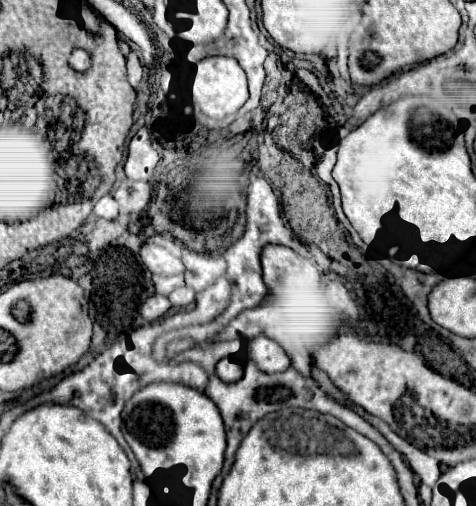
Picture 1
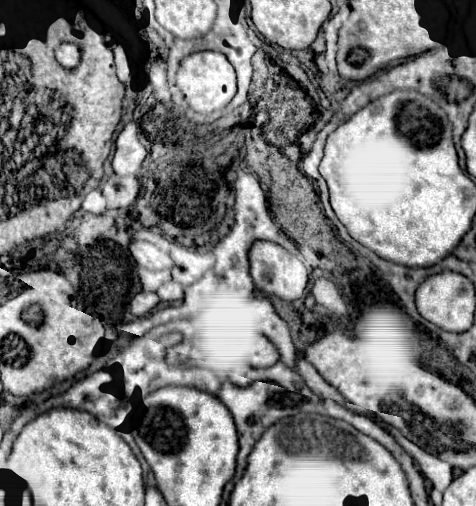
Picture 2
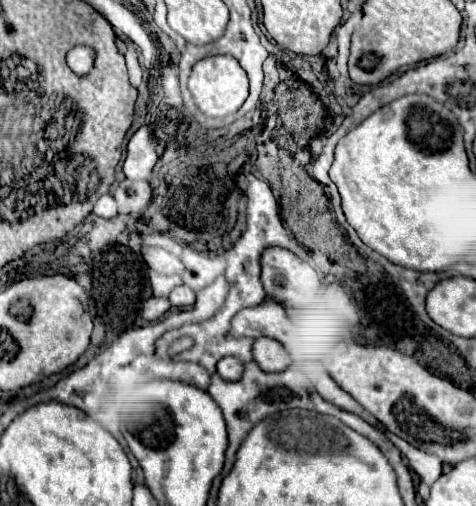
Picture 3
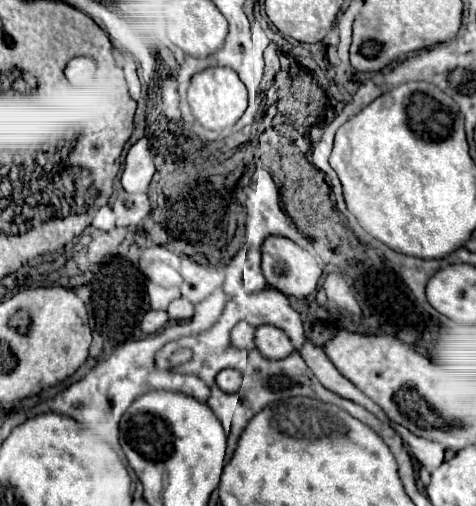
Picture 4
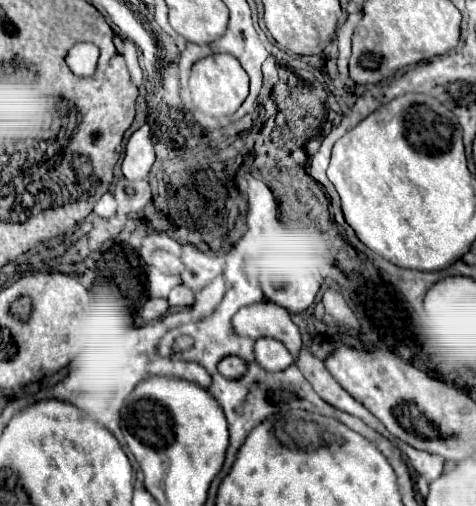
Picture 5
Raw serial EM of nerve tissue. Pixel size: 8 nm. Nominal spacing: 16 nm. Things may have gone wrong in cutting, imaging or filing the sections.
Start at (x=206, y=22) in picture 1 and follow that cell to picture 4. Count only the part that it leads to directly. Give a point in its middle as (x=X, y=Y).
(x=195, y=25)

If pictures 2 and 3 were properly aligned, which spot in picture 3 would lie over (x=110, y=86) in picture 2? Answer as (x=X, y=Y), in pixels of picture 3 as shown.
(x=122, y=91)

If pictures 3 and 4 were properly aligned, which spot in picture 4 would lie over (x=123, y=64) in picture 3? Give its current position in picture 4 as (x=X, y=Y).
(x=122, y=77)

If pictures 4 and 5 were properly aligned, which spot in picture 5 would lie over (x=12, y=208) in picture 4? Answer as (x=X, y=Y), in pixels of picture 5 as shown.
(x=13, y=195)

